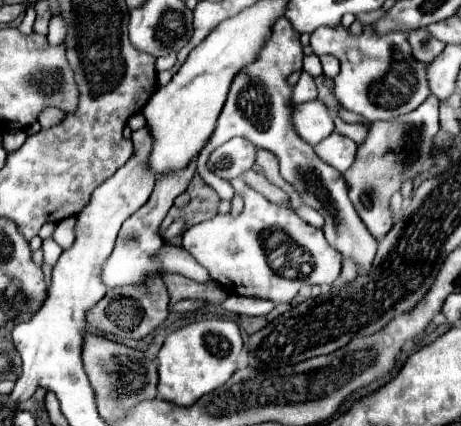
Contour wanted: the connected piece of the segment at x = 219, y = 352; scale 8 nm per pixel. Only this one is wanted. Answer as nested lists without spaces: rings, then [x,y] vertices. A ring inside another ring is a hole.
[[[202,319],[202,321],[190,323],[174,333],[170,333],[158,353],[158,373],[160,373],[158,395],[164,401],[172,401],[178,407],[190,407],[202,395],[222,387],[230,379],[230,375],[236,371],[236,359],[238,359],[240,351],[242,351],[240,329],[230,319]]]

